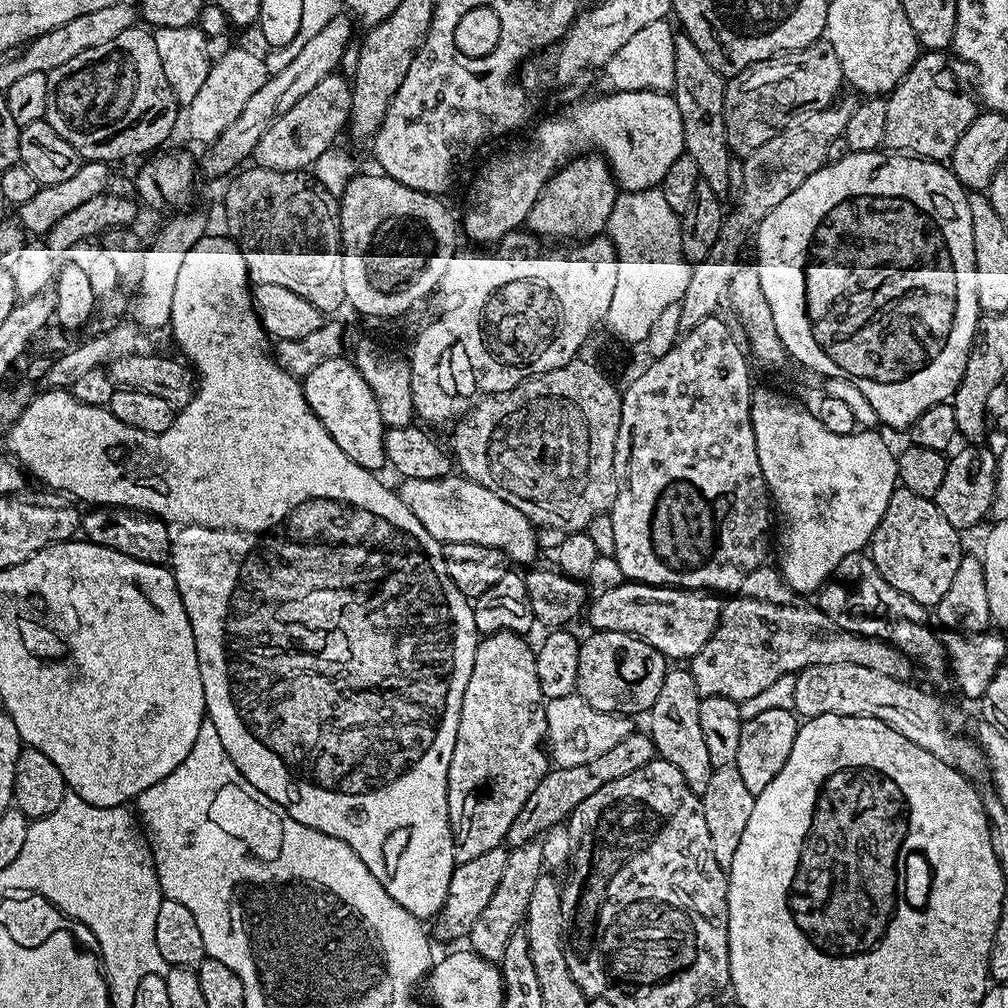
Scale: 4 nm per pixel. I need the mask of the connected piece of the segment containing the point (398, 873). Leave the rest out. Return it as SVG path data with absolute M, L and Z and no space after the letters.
M206 234L196 243L194 250L190 250L186 254L176 279L174 306L170 306L170 333L172 332L177 346L180 347L181 353L179 352L179 355L186 358L187 363L191 365L195 375L198 377L196 393L192 396L192 401L176 412L176 420L170 426L170 430L166 430L157 436L131 430L116 430L120 432L112 432L114 424L111 419L106 418L104 408L83 404L81 400L77 400L72 395L71 391L63 388L53 388L44 390L41 396L34 397L29 404L25 403L21 407L20 415L11 421L9 428L12 429L8 432L8 445L6 445L6 448L29 477L37 476L38 479L45 480L48 483L45 485L57 493L69 494L68 492L73 492L77 496L77 498L75 497L77 501L85 500L88 506L131 508L138 512L146 512L149 516L160 517L161 522L168 527L170 542L172 543L170 564L174 569L176 585L180 591L182 602L186 606L186 614L194 634L196 653L198 654L200 673L202 674L204 697L206 698L206 716L207 719L214 722L214 730L218 730L218 738L222 738L222 746L226 746L226 754L234 762L236 769L243 774L244 781L246 781L249 788L259 793L265 801L271 802L277 809L283 810L286 813L287 819L296 820L299 824L305 824L308 828L313 828L322 834L333 836L342 842L346 842L354 850L354 854L358 854L358 858L370 870L370 874L374 874L374 878L378 878L378 882L384 887L386 894L390 894L390 898L394 898L394 902L398 907L405 908L411 916L417 918L425 918L424 916L432 918L435 917L440 907L444 904L454 867L454 837L452 834L452 823L448 821L448 771L450 770L450 758L454 754L454 742L458 734L462 698L466 694L466 686L470 682L470 674L474 670L474 654L476 653L476 645L478 643L478 633L476 623L474 622L474 614L472 613L472 604L469 597L460 593L458 586L454 586L450 574L446 574L446 562L444 561L444 549L441 541L435 540L426 530L426 526L422 526L422 522L418 522L418 518L414 518L414 514L410 514L410 506L406 506L406 502L402 502L399 491L392 489L391 492L379 480L381 477L377 473L358 466L358 462L354 462L350 458L346 458L346 454L342 454L342 449L338 447L338 442L334 442L334 438L330 438L326 426L322 426L322 422L310 410L310 406L304 397L303 383L297 377L291 376L286 369L281 368L271 355L264 356L266 333L260 327L260 317L256 315L254 296L250 291L246 258L242 258L239 244L235 244L227 235L212 235Z

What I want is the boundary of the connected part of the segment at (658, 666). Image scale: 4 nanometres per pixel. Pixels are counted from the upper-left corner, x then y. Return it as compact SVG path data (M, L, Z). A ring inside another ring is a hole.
M597 632L583 637L580 645L578 694L599 712L647 713L662 690L666 657L654 646L625 632Z

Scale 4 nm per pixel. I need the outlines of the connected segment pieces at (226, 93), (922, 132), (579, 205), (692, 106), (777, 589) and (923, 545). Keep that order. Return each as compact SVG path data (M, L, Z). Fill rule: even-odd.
M232 48L221 56L217 55L212 61L210 74L206 74L206 83L198 89L194 102L186 106L189 134L201 140L204 146L218 139L222 130L226 130L242 114L246 102L250 102L250 98L268 81L269 75L270 68L265 57L263 60L258 53L248 48Z
M921 51L914 66L887 97L884 148L896 154L919 156L922 160L944 162L962 138L962 130L974 122L978 100L956 81L944 52Z
M580 154L559 168L544 184L544 189L538 194L534 206L526 221L527 231L537 237L553 236L556 242L583 242L601 235L607 229L608 219L614 210L614 202L618 195L618 185L612 178L612 169L607 160L599 154Z
M683 34L674 35L674 99L682 114L684 150L698 165L703 184L721 198L729 195L730 149L724 125L724 86L726 80L702 58L702 50Z
M761 566L746 574L746 582L742 582L740 591L731 597L732 600L723 605L720 627L707 646L694 654L690 661L690 671L694 684L698 686L701 697L717 696L743 702L762 694L766 686L778 682L778 678L799 674L815 664L837 664L850 662L858 666L866 666L870 670L878 670L878 674L886 674L889 678L911 681L913 665L891 644L878 640L875 636L856 636L850 630L842 630L838 622L830 622L830 618L815 603L812 604L807 595L793 590L784 581L779 567Z
M897 487L872 535L871 563L894 590L902 590L914 602L934 606L942 602L946 590L950 590L950 582L954 582L954 574L958 574L962 555L960 536L958 529L946 522L935 499L927 500L922 494Z

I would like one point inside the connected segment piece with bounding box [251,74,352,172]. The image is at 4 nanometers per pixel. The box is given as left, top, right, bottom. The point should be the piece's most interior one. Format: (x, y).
(293, 143)

